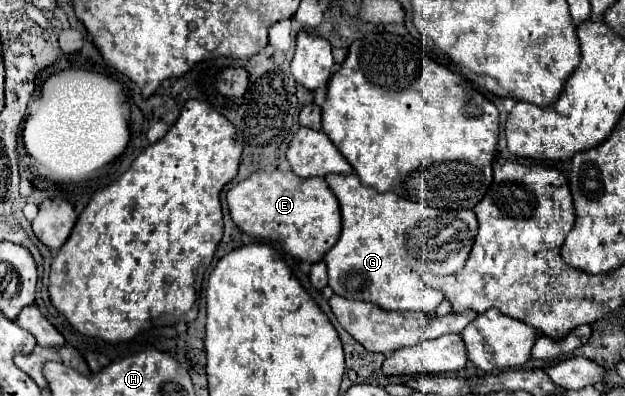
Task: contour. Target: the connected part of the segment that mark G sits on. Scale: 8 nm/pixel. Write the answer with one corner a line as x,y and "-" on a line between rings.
328,174
326,184
340,202
342,234
324,254
328,286
350,300
376,304
386,312
434,312
444,294
424,282
424,274
456,274
462,270
478,220
472,210
438,210
410,202
394,192
376,192
362,186
356,174

